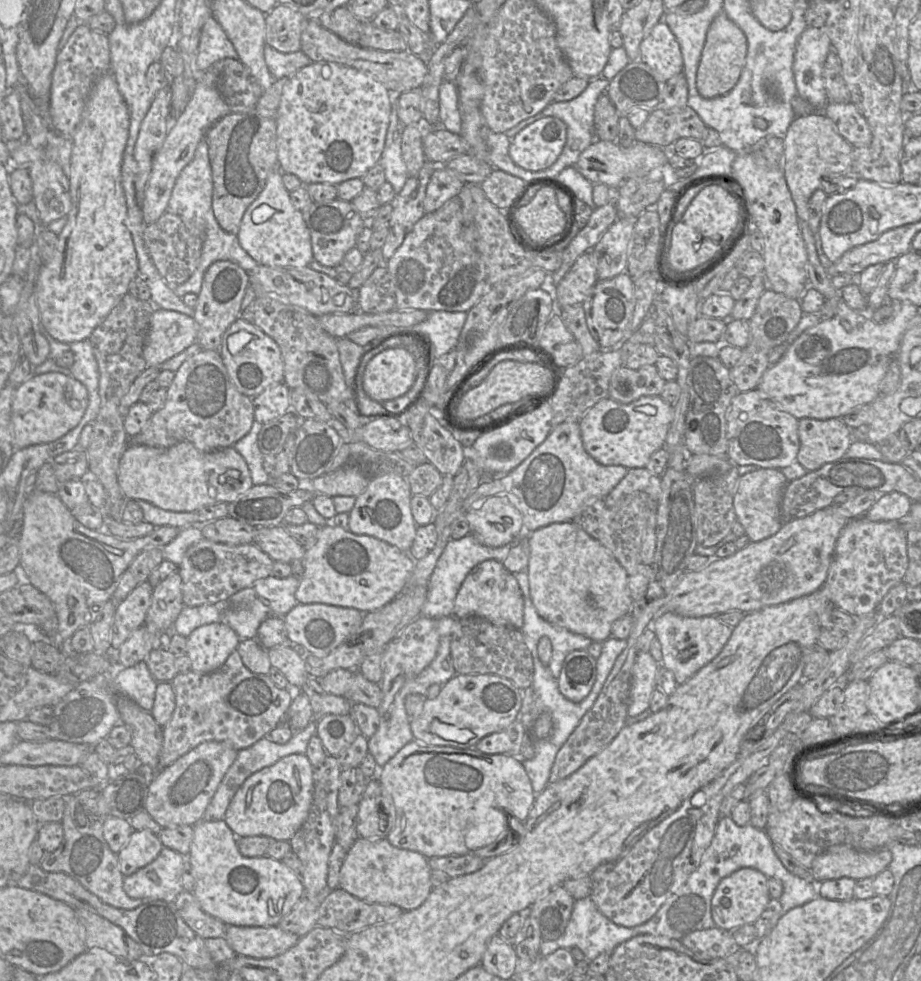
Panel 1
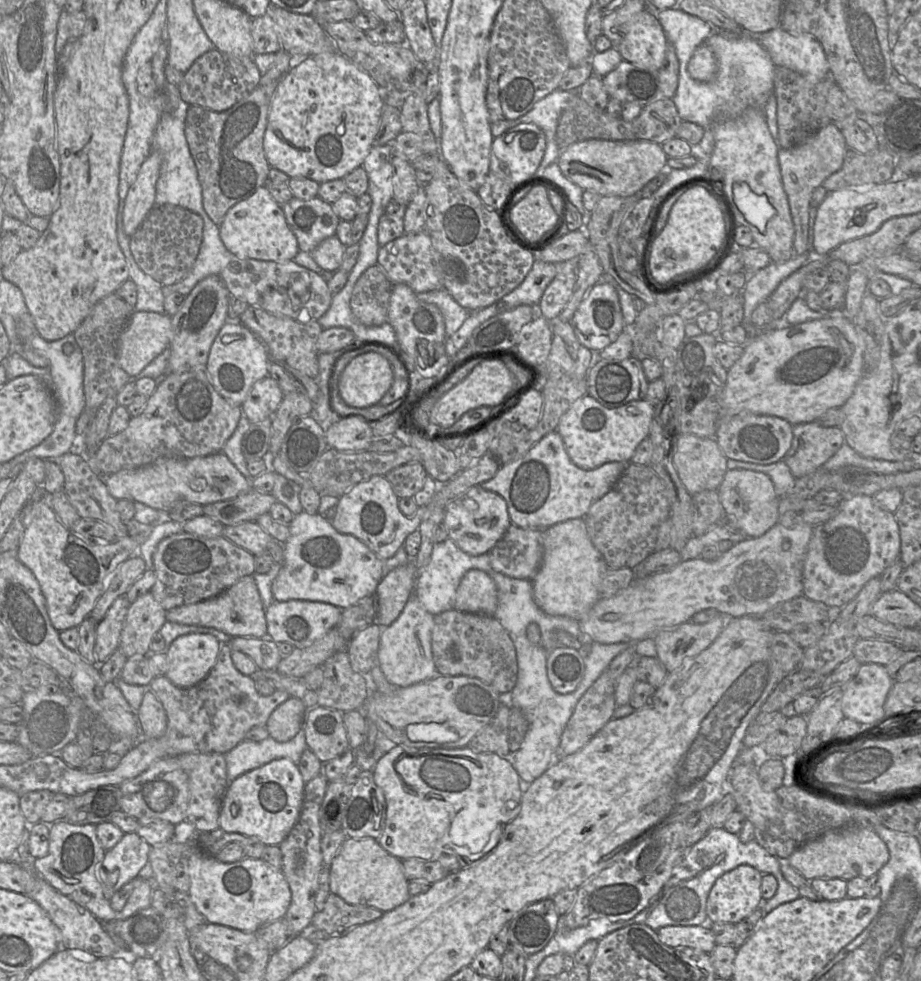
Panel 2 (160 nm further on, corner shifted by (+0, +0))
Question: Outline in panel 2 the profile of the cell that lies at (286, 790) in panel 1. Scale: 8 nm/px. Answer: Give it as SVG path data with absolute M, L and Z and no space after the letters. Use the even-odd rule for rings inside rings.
M286 758L250 770L227 786L219 815L219 828L258 838L264 845L279 845L298 820L305 782L297 764Z

